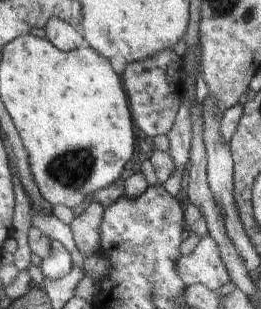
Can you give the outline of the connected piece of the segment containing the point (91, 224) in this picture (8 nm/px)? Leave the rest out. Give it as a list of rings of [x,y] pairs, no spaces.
[[[93,200],[69,225],[75,245],[84,258],[93,256],[98,251],[98,229],[103,212],[104,207]]]

